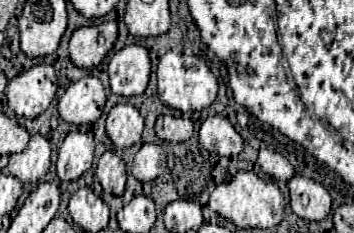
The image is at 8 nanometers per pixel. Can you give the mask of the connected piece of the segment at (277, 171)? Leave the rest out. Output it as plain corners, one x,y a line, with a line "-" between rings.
263,147
259,151
259,165
273,179
285,179
285,181
289,181
293,177
293,173
295,173
293,165
281,153
271,151
267,147

